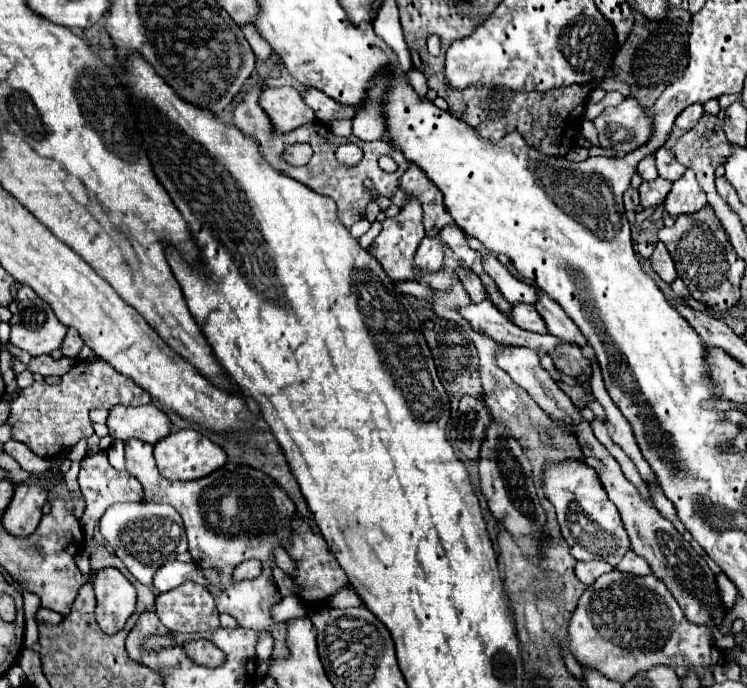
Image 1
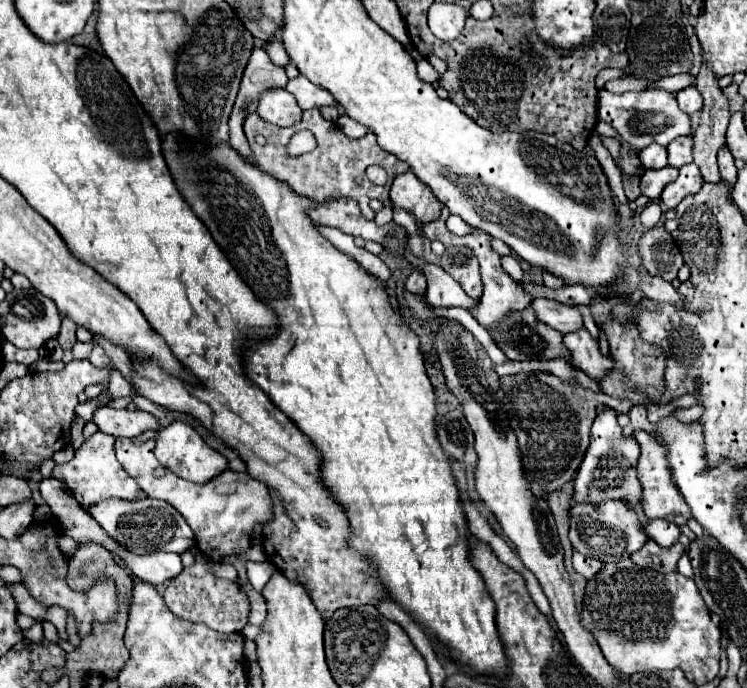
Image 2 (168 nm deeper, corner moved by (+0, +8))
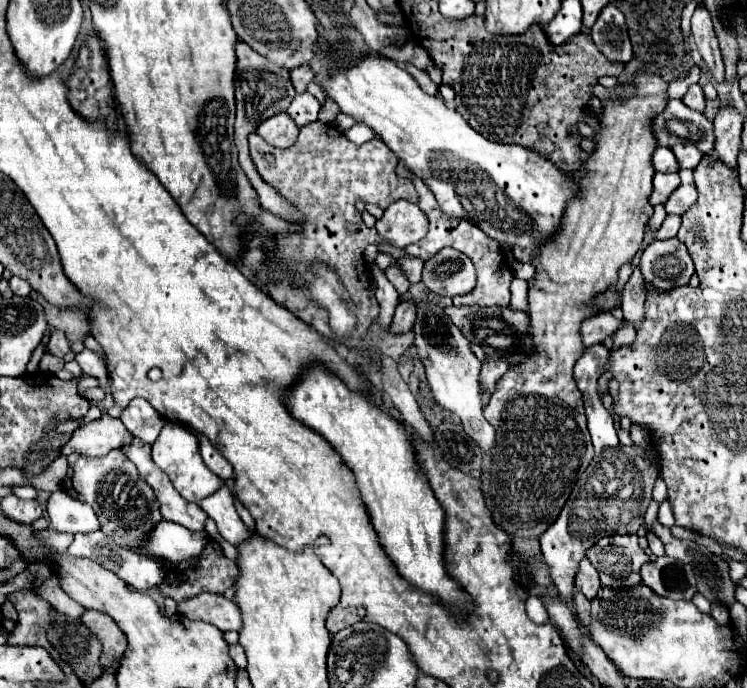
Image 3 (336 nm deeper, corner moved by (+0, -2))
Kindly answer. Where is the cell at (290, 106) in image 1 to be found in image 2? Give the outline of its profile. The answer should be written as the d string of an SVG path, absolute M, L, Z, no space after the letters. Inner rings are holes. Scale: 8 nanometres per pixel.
M269 88L259 96L257 114L275 126L295 126L301 122L303 110L285 88Z

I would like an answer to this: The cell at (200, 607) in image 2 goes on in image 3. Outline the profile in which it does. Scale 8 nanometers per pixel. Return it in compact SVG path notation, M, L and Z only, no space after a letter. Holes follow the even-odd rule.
M199 594L185 602L179 602L179 614L189 620L201 620L217 626L221 632L241 630L243 620L235 602L221 594Z

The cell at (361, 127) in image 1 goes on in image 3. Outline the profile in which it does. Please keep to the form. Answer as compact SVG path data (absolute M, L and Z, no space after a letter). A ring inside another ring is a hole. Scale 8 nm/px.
M355 124L353 128L349 128L349 130L345 132L345 136L347 136L353 144L365 144L365 142L369 142L371 138L375 138L373 130L369 130L369 126L365 126L365 124Z

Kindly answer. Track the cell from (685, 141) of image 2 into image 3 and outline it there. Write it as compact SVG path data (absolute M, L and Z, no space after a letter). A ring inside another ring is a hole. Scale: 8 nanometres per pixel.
M689 144L673 146L673 152L675 152L681 168L691 168L693 170L699 164L699 160L703 158L703 154L695 146L689 146Z

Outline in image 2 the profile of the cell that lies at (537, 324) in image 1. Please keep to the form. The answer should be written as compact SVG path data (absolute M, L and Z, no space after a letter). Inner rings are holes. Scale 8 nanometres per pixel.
M535 298L531 302L531 308L535 310L537 320L541 320L543 324L567 334L567 332L575 332L583 326L581 314L577 308L567 308L561 302L555 300L547 300L547 298Z

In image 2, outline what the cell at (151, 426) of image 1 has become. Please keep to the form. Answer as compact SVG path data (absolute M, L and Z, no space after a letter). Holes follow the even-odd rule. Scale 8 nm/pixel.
M101 406L93 414L93 422L99 426L101 432L111 434L111 436L139 436L147 430L157 432L159 420L151 412L143 412L139 408L129 410L129 408L111 408L111 406Z

